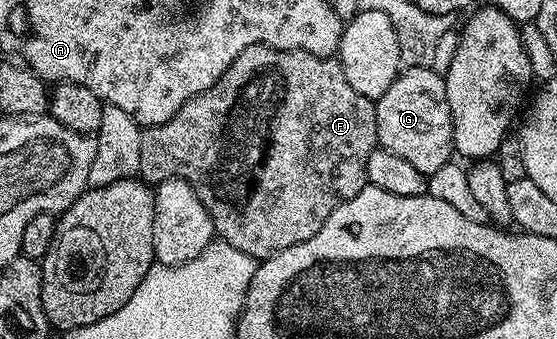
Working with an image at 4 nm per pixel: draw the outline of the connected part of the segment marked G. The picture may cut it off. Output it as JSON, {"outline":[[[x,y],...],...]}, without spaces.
{"outline":[[[430,67],[403,70],[398,80],[376,101],[378,142],[386,151],[404,157],[429,177],[440,165],[451,162],[454,150],[454,122],[446,100],[446,81]]]}

